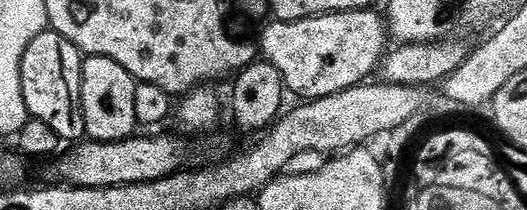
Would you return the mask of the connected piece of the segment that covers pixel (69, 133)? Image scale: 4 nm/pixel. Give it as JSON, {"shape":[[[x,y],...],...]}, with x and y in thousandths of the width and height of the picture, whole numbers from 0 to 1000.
{"shape":[[[97,148],[72,167],[49,224],[49,262],[42,262],[38,371],[55,562],[80,567],[121,681],[152,681],[163,652],[163,567],[156,548],[157,314],[159,271],[144,214]]]}

